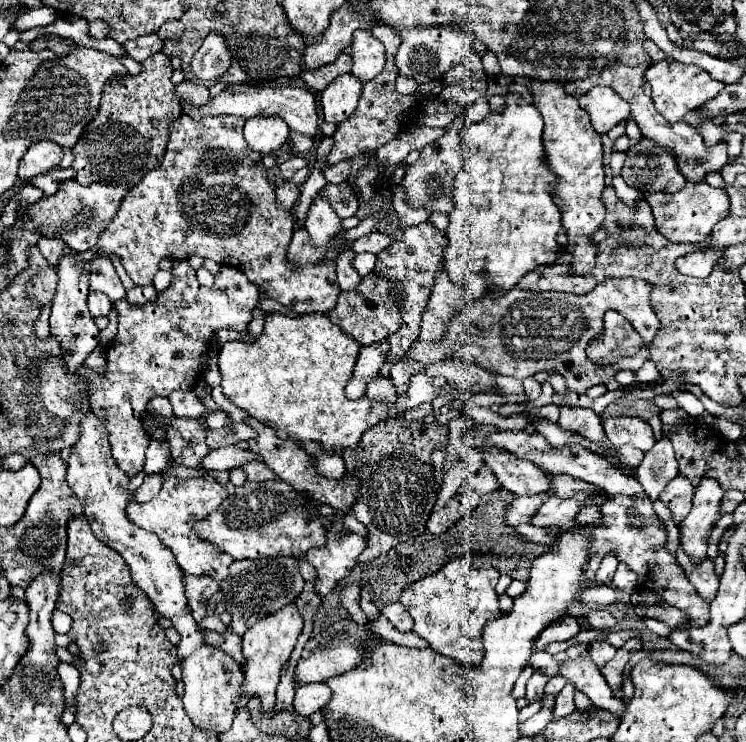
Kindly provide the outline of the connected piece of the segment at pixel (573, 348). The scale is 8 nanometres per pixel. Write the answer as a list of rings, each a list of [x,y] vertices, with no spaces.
[[[608,278],[604,282],[600,282],[592,292],[588,294],[568,294],[568,292],[534,292],[534,290],[522,290],[518,286],[514,286],[510,292],[498,292],[496,294],[484,294],[478,302],[474,302],[470,308],[466,308],[464,312],[460,312],[458,316],[452,318],[450,328],[444,336],[442,342],[438,344],[428,344],[428,342],[414,342],[408,348],[406,360],[412,362],[422,362],[422,364],[432,364],[438,360],[462,360],[468,364],[476,364],[484,370],[490,370],[494,374],[502,374],[502,376],[512,376],[512,378],[520,378],[524,380],[526,376],[534,376],[536,372],[558,372],[564,376],[566,386],[578,394],[584,394],[590,386],[600,384],[600,378],[604,380],[604,376],[608,378],[610,374],[618,372],[618,370],[630,370],[636,372],[646,360],[648,360],[648,346],[642,346],[640,352],[636,352],[634,356],[626,356],[620,358],[614,364],[608,364],[606,368],[592,362],[586,356],[586,346],[592,338],[598,338],[603,329],[603,317],[608,310],[616,310],[620,312],[626,320],[630,320],[630,324],[634,328],[638,328],[638,334],[650,342],[656,332],[658,332],[658,318],[654,314],[654,310],[650,308],[650,292],[652,286],[644,280],[638,278]]]

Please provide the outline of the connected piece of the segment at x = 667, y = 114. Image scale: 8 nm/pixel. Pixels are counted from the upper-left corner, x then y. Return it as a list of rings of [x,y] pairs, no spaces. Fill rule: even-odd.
[[[660,60],[660,62],[652,64],[644,76],[646,76],[644,80],[650,84],[652,102],[654,102],[656,110],[658,110],[668,122],[680,122],[686,112],[690,112],[690,110],[702,106],[704,102],[712,100],[712,98],[718,96],[718,92],[724,88],[722,82],[714,80],[714,78],[712,78],[706,70],[702,70],[700,66],[686,66],[686,64],[676,62],[676,60]]]

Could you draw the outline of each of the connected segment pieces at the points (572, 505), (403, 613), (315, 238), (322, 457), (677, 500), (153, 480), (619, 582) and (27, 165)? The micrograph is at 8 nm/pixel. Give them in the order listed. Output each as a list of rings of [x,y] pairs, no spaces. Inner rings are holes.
[[[548,498],[532,518],[532,524],[538,528],[576,528],[576,512],[580,512],[580,508],[582,502],[578,500]]]
[[[400,602],[388,604],[388,606],[382,610],[382,614],[384,614],[400,632],[412,632],[412,628],[414,628],[412,618],[410,618],[408,610],[406,610]]]
[[[316,196],[306,218],[306,230],[314,246],[326,246],[342,230],[340,218],[324,196]]]
[[[318,452],[318,454],[314,454],[314,458],[316,458],[316,472],[320,472],[320,476],[340,478],[340,476],[346,474],[342,454],[326,454],[326,452]]]
[[[676,476],[658,498],[670,508],[672,522],[680,524],[680,520],[684,520],[684,516],[692,508],[692,496],[694,496],[694,486],[690,484],[690,480],[684,476]]]
[[[148,474],[144,478],[144,484],[134,492],[132,500],[138,502],[138,504],[148,502],[148,500],[152,500],[160,492],[160,488],[162,488],[162,476],[160,474]]]
[[[618,564],[618,570],[616,570],[616,576],[614,576],[614,586],[634,586],[636,584],[636,574],[626,568],[626,564]]]
[[[50,140],[34,142],[30,144],[30,148],[26,150],[26,154],[20,160],[18,176],[22,180],[28,180],[32,176],[46,174],[52,168],[56,168],[60,160],[62,160],[62,148],[56,142],[50,142]]]

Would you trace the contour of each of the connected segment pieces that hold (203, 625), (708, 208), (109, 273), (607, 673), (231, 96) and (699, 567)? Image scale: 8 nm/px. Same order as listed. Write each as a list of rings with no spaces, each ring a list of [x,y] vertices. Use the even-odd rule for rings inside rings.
[[[212,612],[212,614],[210,614],[210,616],[206,616],[206,618],[202,618],[202,622],[200,622],[198,626],[201,630],[214,630],[214,632],[220,632],[220,634],[224,634],[224,632],[226,632],[226,626],[222,624],[222,620],[218,618],[218,614],[216,614],[216,612]]]
[[[686,182],[684,190],[676,194],[648,194],[646,196],[648,204],[652,206],[654,220],[656,220],[656,230],[662,232],[662,236],[670,242],[702,242],[710,236],[712,228],[716,222],[720,222],[724,216],[728,216],[728,194],[726,190],[712,188],[706,182]]]
[[[94,258],[92,262],[84,264],[80,262],[78,266],[82,266],[86,272],[88,272],[88,278],[90,278],[90,290],[98,290],[98,292],[104,292],[112,302],[118,302],[126,296],[126,290],[112,266],[112,262],[108,258]]]
[[[606,664],[606,666],[602,668],[602,674],[604,674],[604,678],[608,680],[608,686],[612,688],[614,696],[620,698],[620,700],[624,700],[624,692],[622,692],[622,670],[614,668],[612,664]]]
[[[236,84],[228,86],[224,92],[218,96],[210,98],[208,104],[204,106],[192,106],[184,104],[182,114],[188,114],[192,118],[204,118],[204,116],[218,116],[218,114],[228,114],[228,116],[242,116],[242,118],[252,118],[252,116],[278,116],[288,122],[290,128],[308,134],[314,138],[318,132],[318,114],[316,114],[316,100],[310,90],[306,88],[270,88],[270,86],[248,86],[248,84]]]
[[[682,548],[678,550],[676,560],[682,566],[684,574],[688,574],[688,580],[696,588],[698,596],[704,596],[704,600],[712,602],[716,598],[716,588],[718,588],[718,576],[714,574],[714,562],[706,558],[704,562],[694,564],[692,560],[688,560],[688,556],[684,554]]]

